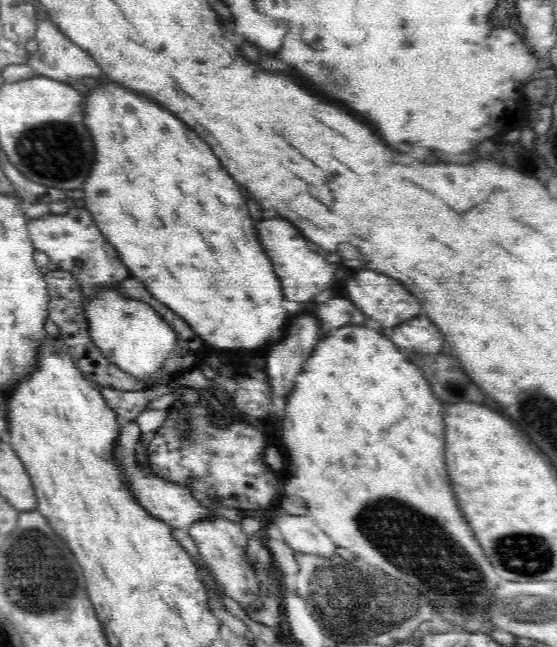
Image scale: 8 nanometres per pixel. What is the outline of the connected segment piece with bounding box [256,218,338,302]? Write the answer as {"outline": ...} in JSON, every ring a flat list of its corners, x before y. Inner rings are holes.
{"outline":[[276,218,264,220,262,224,256,226,256,230,258,230,258,238,262,242,262,248,266,248,266,254,270,256,274,270,278,272,286,300,306,302,306,300,312,300,322,290,332,288,336,284,334,276,338,272,338,266,326,262,318,252,310,250,308,240,304,236,300,236,300,232,288,220,276,220]]}

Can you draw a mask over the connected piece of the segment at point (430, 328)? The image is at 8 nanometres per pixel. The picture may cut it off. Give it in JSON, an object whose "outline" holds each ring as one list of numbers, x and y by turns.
{"outline":[[426,316,406,320,398,328,394,328,389,337,404,352,432,354,442,348,442,334]]}

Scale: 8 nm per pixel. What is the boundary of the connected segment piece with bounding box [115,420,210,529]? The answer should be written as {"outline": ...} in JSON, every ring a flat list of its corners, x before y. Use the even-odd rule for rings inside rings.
{"outline":[[126,421,122,423,121,432,116,440,118,467,122,473,122,479,128,483,130,491,136,497,136,503,140,503,152,517,160,519,174,529,181,529,210,518,210,509,202,506,192,495,191,488,180,486,174,482,168,482,165,478,158,478,157,474,151,472,148,466,142,467,136,460,135,447,141,435,140,427,136,421]]}

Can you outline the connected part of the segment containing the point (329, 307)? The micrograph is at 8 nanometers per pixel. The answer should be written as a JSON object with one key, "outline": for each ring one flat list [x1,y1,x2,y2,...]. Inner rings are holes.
{"outline":[[330,298,326,300,318,300,322,304,318,304,316,308,316,318,320,320,320,326,326,334,336,332,336,328,342,328,346,324,358,324,364,326,366,324,366,316,346,298]]}

